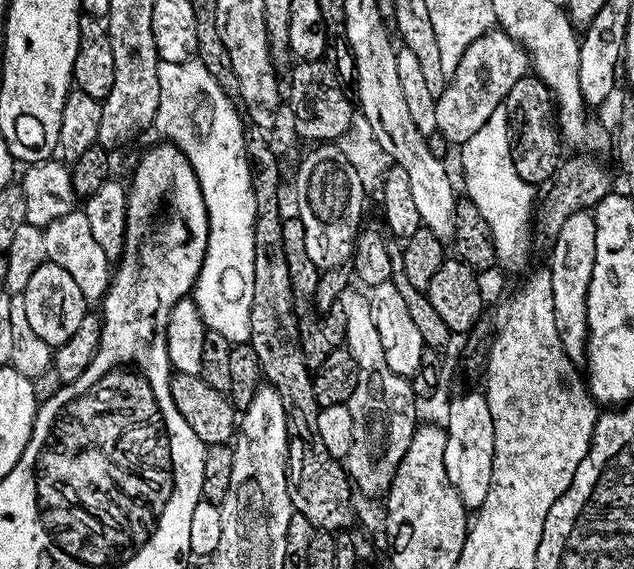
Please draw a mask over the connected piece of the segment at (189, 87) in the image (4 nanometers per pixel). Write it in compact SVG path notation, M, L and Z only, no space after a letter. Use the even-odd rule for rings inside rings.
M193 58L179 65L178 72L180 76L174 77L173 80L161 79L160 105L154 128L155 131L158 130L164 135L161 137L175 144L176 149L187 158L188 166L196 175L199 199L208 211L208 245L200 272L196 276L196 286L192 289L190 296L196 303L196 309L207 331L222 334L222 338L226 338L231 345L247 344L252 339L250 306L254 302L256 199L250 182L250 166L244 145L246 124L233 97L227 96L222 86L218 86L214 78L210 78L206 66L202 66L200 59Z

